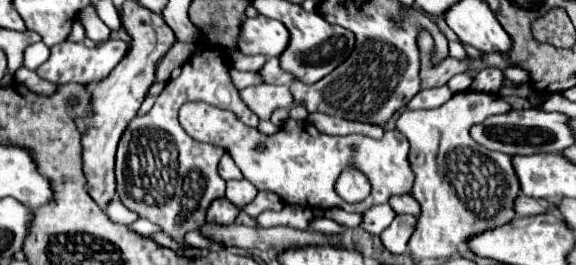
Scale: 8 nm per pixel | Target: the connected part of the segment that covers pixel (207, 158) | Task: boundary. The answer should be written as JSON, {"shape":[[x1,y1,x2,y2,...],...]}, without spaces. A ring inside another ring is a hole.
{"shape":[[199,44,191,58,183,64,179,78,165,84,149,114,129,122,117,150,117,198,121,198,125,206,137,210,141,218,159,224,165,234,177,242,183,242,185,232,197,230,197,226,205,222,205,212,213,198,225,194,225,180,217,172,217,164,225,152,217,146,201,144,189,138,177,120,179,108,191,100,233,110,249,126,259,124,257,114,249,110,249,106,241,100,239,90,233,86,227,58,215,44],[159,130,165,132,167,138,159,138]]}

